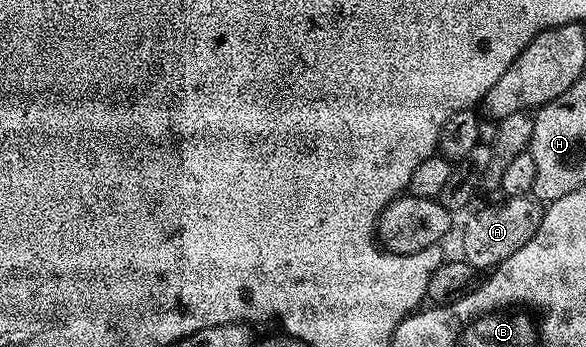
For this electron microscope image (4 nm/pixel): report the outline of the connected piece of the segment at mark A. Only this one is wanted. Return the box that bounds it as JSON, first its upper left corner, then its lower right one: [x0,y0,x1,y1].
[462,196,543,270]

